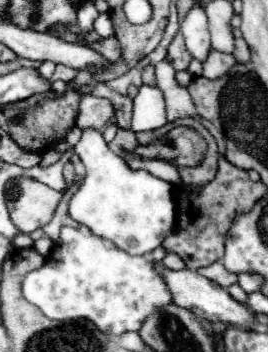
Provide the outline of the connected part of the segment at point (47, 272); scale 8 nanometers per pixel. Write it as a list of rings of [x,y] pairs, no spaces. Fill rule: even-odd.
[[[73,227],[61,229],[61,235],[55,241],[51,255],[45,259],[45,265],[31,271],[25,277],[23,295],[29,303],[37,305],[49,319],[59,319],[59,321],[89,319],[107,335],[137,331],[147,319],[147,315],[151,315],[157,307],[165,307],[167,303],[173,301],[165,281],[153,269],[151,261],[147,261],[147,257],[133,257],[117,249],[111,241],[85,233],[83,229],[73,229]]]

